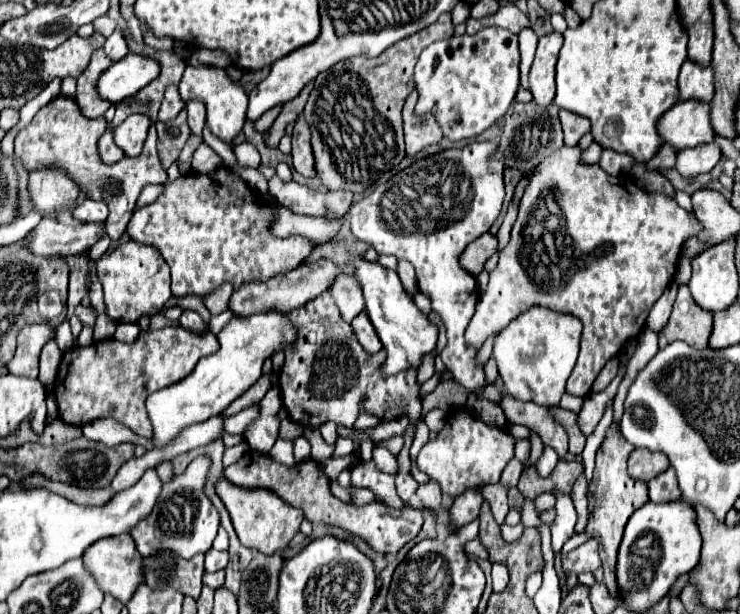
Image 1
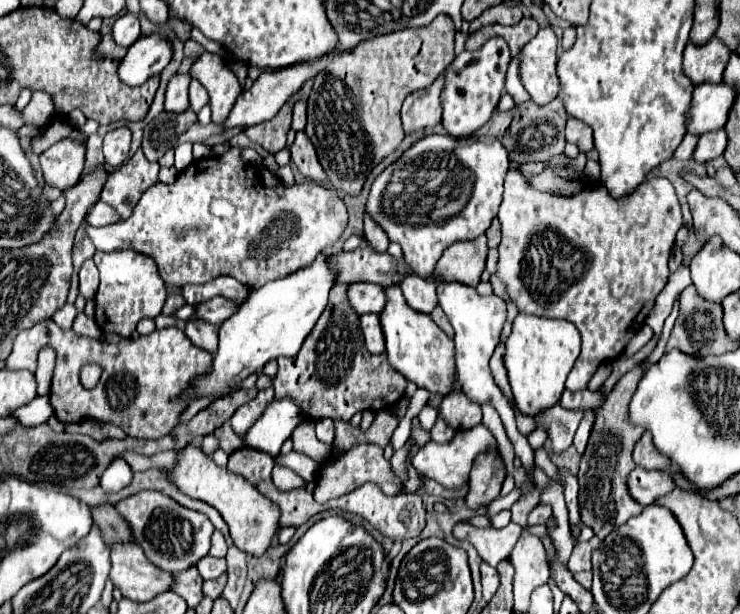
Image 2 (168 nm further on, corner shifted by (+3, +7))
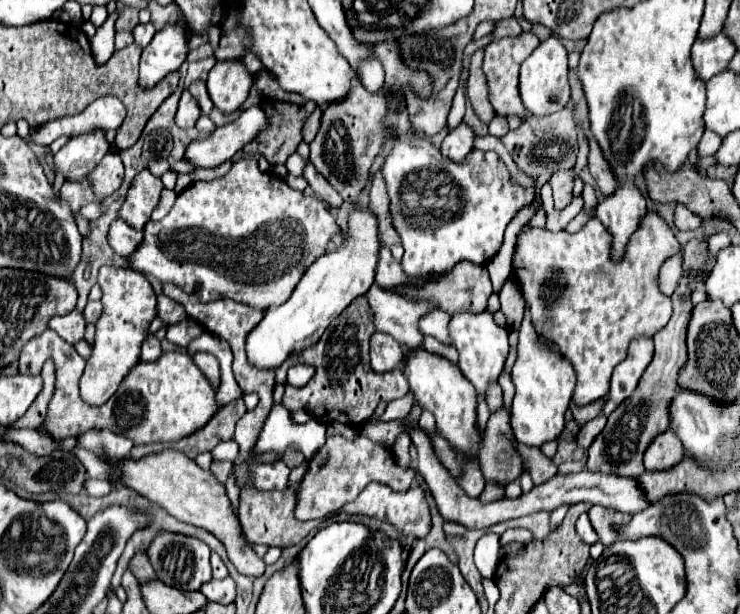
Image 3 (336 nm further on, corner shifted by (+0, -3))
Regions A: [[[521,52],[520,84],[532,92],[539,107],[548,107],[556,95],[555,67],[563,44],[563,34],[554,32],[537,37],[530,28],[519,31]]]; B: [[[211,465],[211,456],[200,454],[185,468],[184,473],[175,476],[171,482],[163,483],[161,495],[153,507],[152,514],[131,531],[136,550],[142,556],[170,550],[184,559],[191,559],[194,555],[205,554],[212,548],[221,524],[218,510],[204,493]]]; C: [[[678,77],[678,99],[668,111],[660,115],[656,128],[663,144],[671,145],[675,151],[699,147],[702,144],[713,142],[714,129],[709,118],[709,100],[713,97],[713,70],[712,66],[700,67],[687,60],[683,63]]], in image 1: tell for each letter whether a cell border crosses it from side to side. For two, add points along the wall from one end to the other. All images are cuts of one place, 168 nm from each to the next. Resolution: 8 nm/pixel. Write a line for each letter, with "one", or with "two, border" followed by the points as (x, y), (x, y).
A: two, border (539, 38), (529, 67), (528, 88)
B: one
C: two, border (679, 102), (681, 100), (695, 99), (708, 103)

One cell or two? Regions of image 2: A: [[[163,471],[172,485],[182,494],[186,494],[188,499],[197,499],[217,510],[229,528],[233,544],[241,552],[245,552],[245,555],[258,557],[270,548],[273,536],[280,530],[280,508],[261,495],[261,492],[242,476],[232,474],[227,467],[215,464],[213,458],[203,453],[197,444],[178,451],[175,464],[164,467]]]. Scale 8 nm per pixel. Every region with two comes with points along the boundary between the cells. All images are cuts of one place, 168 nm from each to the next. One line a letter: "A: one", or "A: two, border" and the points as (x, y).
A: one

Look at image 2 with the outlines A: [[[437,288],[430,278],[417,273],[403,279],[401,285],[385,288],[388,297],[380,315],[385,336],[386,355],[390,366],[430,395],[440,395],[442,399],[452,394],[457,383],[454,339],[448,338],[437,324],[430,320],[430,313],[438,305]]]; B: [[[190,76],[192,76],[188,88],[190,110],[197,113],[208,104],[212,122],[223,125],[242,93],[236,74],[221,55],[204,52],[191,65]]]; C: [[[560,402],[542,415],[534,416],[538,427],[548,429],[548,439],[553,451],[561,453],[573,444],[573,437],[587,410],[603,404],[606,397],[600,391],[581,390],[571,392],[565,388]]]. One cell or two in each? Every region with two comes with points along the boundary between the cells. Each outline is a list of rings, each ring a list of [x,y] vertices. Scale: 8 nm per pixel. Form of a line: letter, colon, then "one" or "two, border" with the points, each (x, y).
A: two, border (400, 285), (400, 291), (407, 304), (412, 309), (429, 315)
B: two, border (192, 78), (194, 77), (204, 87), (209, 99), (208, 103)
C: two, border (558, 404), (567, 409), (580, 408), (584, 411)

